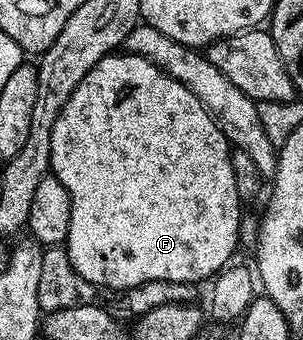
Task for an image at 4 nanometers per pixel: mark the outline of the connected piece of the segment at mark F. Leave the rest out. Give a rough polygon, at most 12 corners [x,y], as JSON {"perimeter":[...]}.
{"perimeter":[[114,52],[49,168],[75,272],[201,284],[241,234],[229,141]]}

